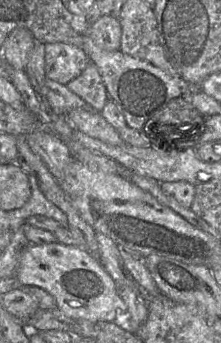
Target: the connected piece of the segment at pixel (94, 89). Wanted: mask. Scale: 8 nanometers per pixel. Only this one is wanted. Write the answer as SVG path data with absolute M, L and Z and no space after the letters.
M91 61L82 73L66 84L67 88L81 97L91 109L101 112L109 95L102 77Z

